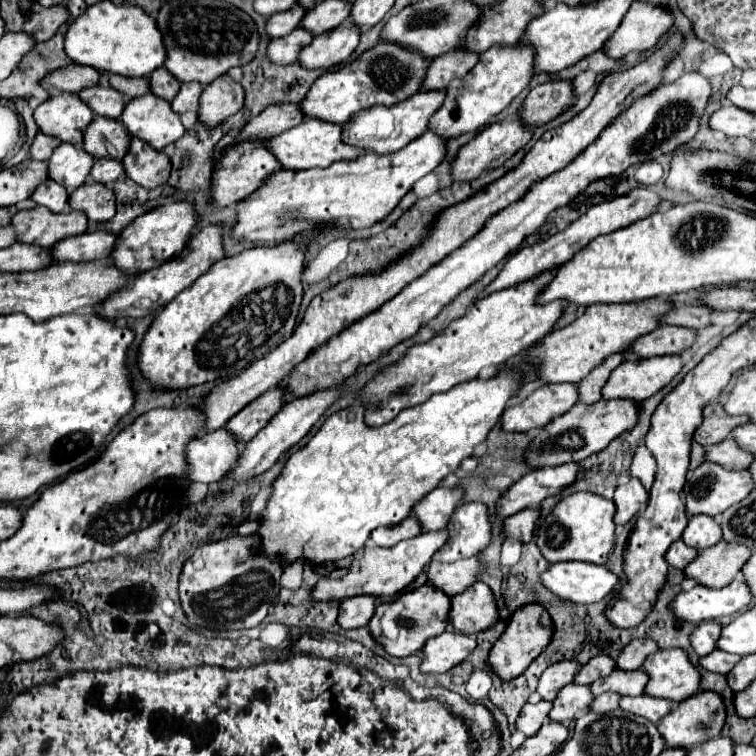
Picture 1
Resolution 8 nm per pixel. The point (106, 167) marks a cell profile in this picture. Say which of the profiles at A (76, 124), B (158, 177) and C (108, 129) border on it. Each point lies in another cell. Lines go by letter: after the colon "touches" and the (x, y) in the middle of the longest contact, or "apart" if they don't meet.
A: apart
B: touches (123, 167)
C: touches (109, 157)

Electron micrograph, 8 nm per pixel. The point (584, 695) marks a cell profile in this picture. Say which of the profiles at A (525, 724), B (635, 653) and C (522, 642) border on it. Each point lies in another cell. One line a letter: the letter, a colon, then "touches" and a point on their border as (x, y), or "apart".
A: touches (549, 710)
B: apart
C: apart

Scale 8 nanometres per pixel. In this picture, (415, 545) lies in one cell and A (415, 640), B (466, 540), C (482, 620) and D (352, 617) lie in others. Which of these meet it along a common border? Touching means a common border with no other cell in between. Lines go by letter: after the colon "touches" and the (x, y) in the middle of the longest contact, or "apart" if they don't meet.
A: touches (400, 593)
B: touches (444, 545)
C: apart
D: touches (358, 595)

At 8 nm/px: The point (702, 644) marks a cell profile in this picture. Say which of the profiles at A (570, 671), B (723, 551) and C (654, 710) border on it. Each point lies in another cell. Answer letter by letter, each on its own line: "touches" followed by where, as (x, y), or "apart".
A: apart
B: apart
C: apart

